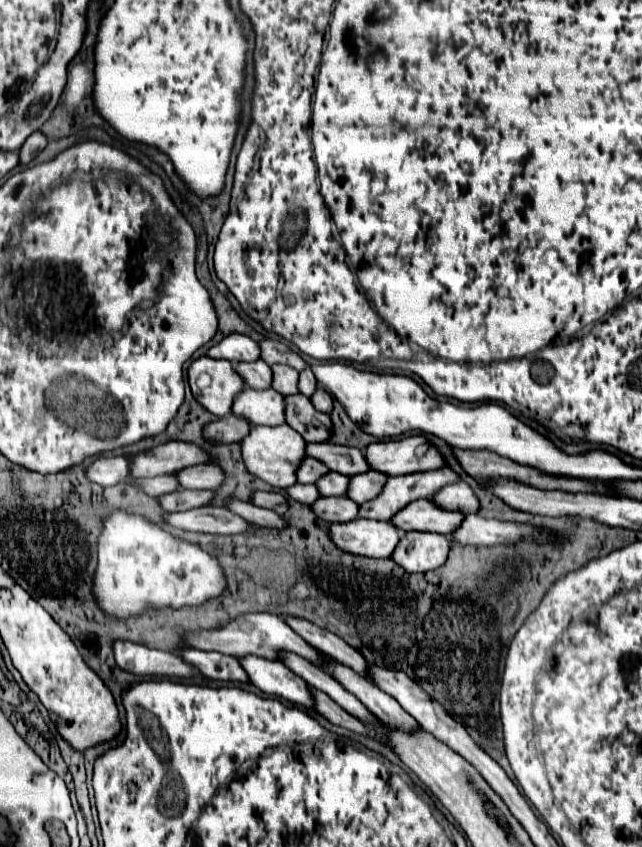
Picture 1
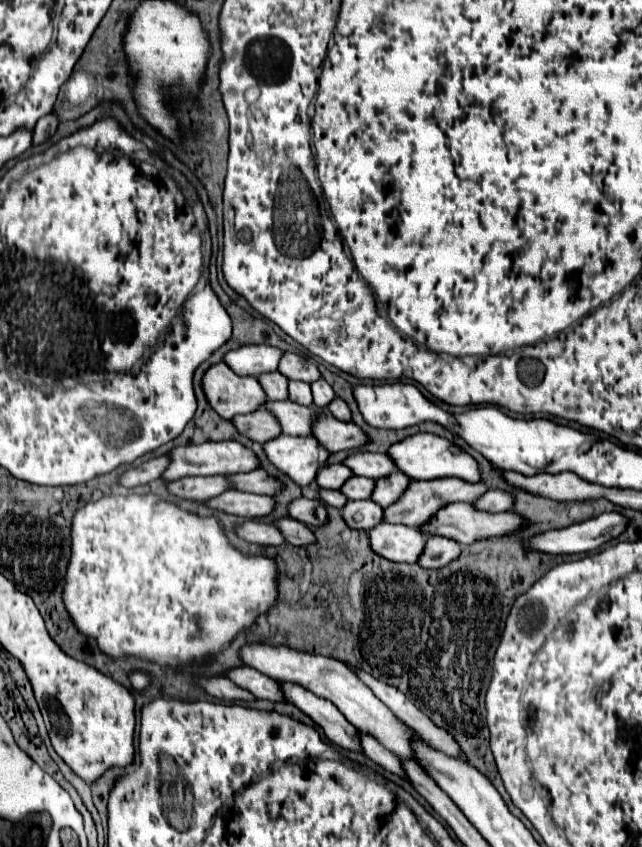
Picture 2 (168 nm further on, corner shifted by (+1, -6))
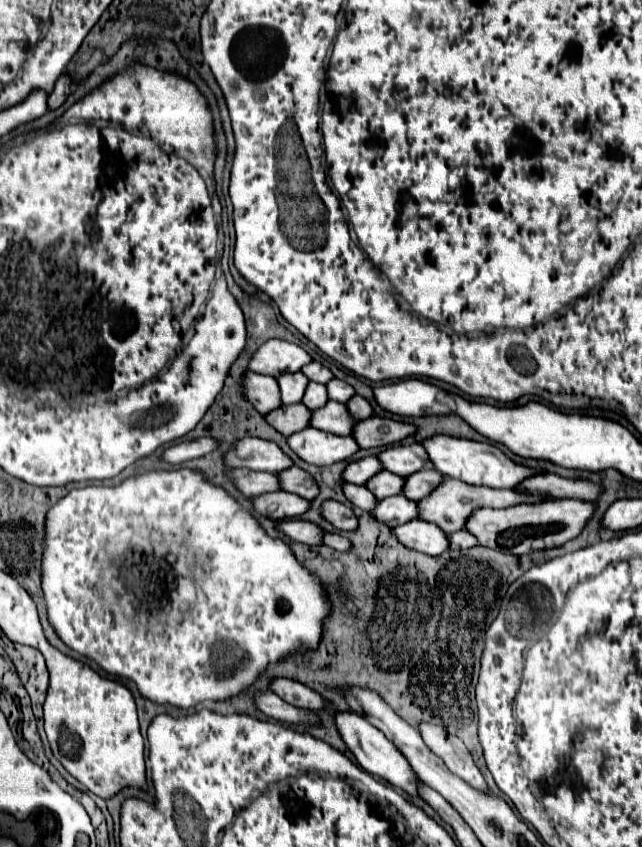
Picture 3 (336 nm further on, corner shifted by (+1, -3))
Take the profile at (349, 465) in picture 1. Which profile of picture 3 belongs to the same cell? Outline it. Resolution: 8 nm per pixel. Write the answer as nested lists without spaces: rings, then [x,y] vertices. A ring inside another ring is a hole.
[[[419,443],[389,447],[379,455],[379,459],[383,463],[383,469],[403,477],[409,477],[411,473],[417,473],[421,469],[433,469],[433,463],[429,461],[425,447],[421,447]]]

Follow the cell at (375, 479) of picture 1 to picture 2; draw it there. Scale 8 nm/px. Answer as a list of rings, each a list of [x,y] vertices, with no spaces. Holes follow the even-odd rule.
[[[393,472],[381,480],[375,480],[375,488],[373,488],[373,496],[371,500],[375,504],[381,504],[383,508],[387,508],[389,504],[393,504],[403,490],[409,486],[409,478],[401,472]]]

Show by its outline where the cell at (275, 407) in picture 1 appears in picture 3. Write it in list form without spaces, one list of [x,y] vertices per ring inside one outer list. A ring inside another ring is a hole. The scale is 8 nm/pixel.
[[[329,401],[323,409],[313,411],[311,417],[311,427],[329,431],[333,435],[351,435],[353,425],[357,425],[357,421],[351,417],[347,405],[337,401]]]

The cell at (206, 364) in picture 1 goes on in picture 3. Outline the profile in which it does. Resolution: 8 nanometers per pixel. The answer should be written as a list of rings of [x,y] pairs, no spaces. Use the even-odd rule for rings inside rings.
[[[249,373],[243,381],[245,387],[245,397],[255,405],[255,409],[263,415],[271,413],[273,409],[281,407],[281,393],[275,377],[269,375],[257,375]]]

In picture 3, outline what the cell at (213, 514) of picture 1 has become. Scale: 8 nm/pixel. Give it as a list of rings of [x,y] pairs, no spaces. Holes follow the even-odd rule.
[[[295,519],[295,521],[287,521],[287,523],[279,523],[279,529],[295,541],[301,541],[307,545],[323,545],[325,531],[317,523]]]

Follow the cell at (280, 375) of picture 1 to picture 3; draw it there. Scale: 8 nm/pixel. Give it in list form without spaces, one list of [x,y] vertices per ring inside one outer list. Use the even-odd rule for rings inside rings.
[[[311,381],[309,387],[307,387],[307,391],[305,391],[303,403],[305,403],[309,409],[319,409],[319,407],[323,407],[327,401],[329,401],[329,397],[327,397],[325,385]]]

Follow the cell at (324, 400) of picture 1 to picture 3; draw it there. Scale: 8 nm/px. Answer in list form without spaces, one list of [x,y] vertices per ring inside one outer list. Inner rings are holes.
[[[355,395],[355,397],[347,403],[347,407],[349,407],[351,415],[353,415],[357,421],[367,419],[369,415],[373,415],[373,407],[371,407],[371,403],[369,403],[367,399],[363,399],[361,395]]]

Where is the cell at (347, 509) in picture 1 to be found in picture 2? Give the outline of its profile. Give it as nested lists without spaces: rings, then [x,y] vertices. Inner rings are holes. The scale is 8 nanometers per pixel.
[[[359,500],[359,502],[347,502],[341,510],[343,520],[357,530],[369,530],[375,524],[381,522],[383,508],[371,500]]]

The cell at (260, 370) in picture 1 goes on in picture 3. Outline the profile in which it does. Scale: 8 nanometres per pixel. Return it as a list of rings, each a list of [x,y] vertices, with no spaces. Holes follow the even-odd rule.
[[[285,373],[283,377],[277,377],[279,389],[281,389],[281,401],[283,405],[301,403],[301,397],[305,395],[309,377],[305,373]]]

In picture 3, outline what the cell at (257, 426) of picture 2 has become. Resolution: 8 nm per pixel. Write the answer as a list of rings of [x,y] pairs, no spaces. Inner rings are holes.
[[[303,403],[297,405],[283,405],[275,411],[271,411],[265,419],[283,435],[293,435],[297,431],[303,431],[309,427],[311,421],[311,409],[305,409]]]

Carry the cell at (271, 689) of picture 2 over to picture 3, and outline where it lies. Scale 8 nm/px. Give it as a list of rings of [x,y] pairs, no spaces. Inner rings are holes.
[[[275,679],[271,683],[271,689],[273,689],[273,693],[277,693],[281,699],[285,699],[287,703],[291,703],[295,707],[305,707],[305,709],[319,711],[327,705],[327,701],[317,691],[301,685],[299,681]]]

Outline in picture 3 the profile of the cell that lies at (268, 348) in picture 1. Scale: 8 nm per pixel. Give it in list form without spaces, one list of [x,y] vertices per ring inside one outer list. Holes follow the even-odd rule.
[[[317,361],[305,365],[301,371],[305,371],[305,375],[309,375],[309,379],[311,379],[311,381],[317,381],[317,383],[327,383],[329,379],[335,377],[325,365],[321,365],[321,363],[317,363]]]

